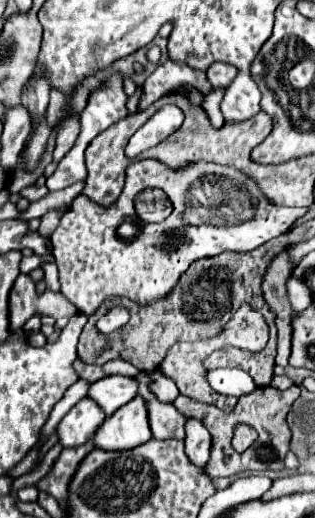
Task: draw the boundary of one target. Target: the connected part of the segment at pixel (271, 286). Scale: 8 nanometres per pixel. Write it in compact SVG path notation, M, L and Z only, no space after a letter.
M287 251L279 253L271 265L267 267L263 275L263 297L275 313L275 325L277 325L277 365L287 367L289 361L289 349L291 349L291 313L293 309L289 307L287 295L285 295L285 281L291 275L291 265L289 265L289 255Z

